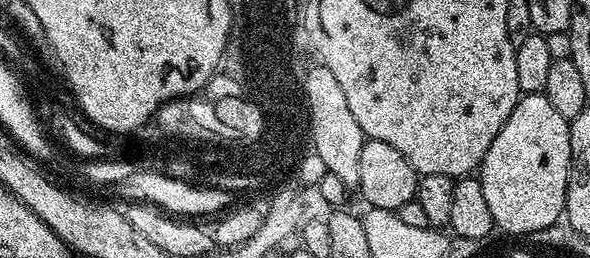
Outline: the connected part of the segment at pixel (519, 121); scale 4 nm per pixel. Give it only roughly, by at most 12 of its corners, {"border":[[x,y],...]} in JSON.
{"border":[[522,94],[480,167],[495,227],[566,208],[568,119]]}

